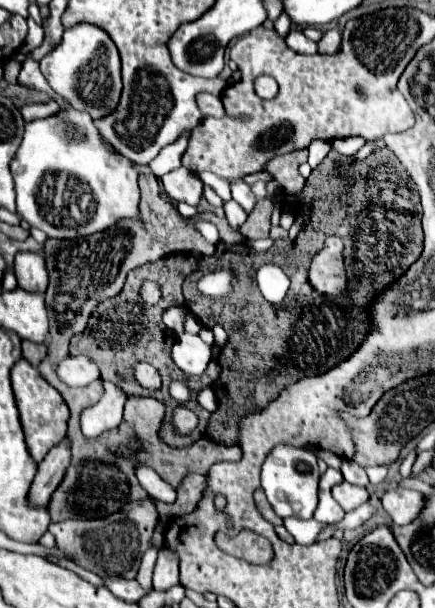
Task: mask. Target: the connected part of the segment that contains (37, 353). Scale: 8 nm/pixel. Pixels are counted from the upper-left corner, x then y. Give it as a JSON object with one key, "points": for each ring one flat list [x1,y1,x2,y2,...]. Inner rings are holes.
{"points":[[22,341,22,357,30,361,30,365,38,367,38,363,46,357,46,345,36,345,30,341]]}

